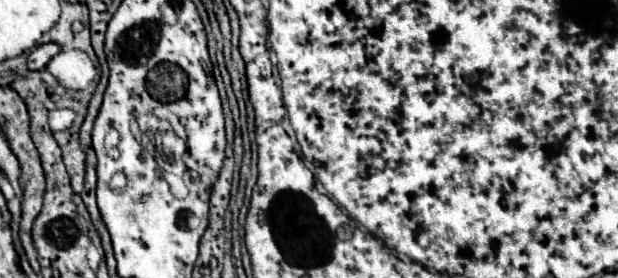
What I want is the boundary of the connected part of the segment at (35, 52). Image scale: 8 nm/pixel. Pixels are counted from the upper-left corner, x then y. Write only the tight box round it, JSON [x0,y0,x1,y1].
[28,43,60,71]

